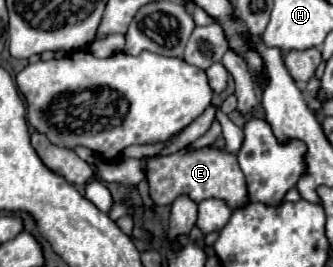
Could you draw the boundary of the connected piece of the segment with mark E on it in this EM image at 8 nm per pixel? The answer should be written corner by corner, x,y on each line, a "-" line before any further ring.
204,147
200,151
188,151
182,149
170,157
160,159
148,159
146,161
146,177
150,183
150,197
158,205
170,205
176,197
188,195
196,203
204,199
220,199
226,201
230,209
244,207
248,203
246,199
246,179
238,167
238,159
232,153
218,151

